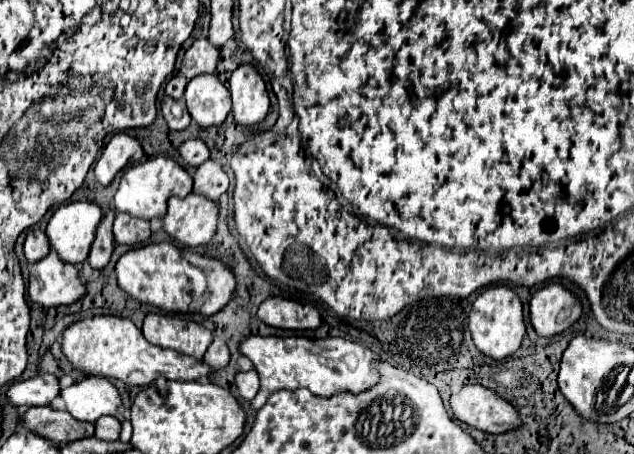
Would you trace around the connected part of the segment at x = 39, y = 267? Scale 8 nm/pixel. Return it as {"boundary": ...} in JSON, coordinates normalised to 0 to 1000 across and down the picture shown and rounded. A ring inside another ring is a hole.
{"boundary":[[[82,548],[47,588],[44,650],[69,681],[120,667],[136,650],[136,628],[126,619],[126,588],[91,570],[91,557]]]}

